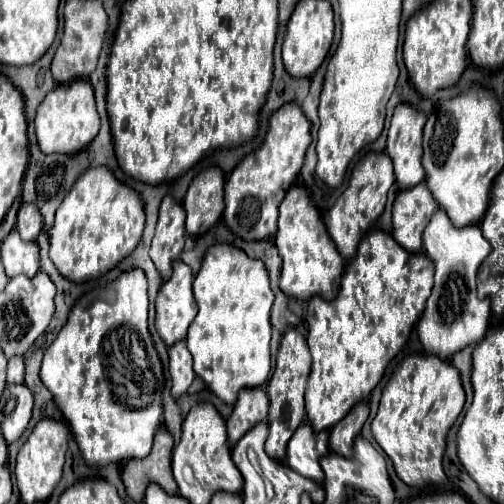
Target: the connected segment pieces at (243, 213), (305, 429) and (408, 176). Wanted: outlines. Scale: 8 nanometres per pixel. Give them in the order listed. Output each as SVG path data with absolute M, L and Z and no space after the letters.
M286 103L272 115L264 145L256 153L246 155L226 181L224 223L234 235L244 241L262 241L276 233L278 205L296 181L310 141L310 123L298 103Z
M304 423L298 427L298 431L292 435L288 443L288 455L286 463L306 479L312 479L316 483L324 481L324 471L320 466L320 456L316 451L316 431L310 427L310 423Z
M406 103L396 107L390 121L386 153L394 163L396 183L402 191L424 181L424 167L420 161L424 123L426 115Z

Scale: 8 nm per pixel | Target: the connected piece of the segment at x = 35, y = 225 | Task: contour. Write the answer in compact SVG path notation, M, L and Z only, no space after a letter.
M24 203L20 207L16 229L24 241L34 241L38 237L38 233L42 231L42 215L34 203Z

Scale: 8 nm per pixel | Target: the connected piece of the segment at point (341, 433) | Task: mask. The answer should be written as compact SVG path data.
M360 401L358 405L352 407L352 411L330 429L330 449L338 455L344 457L352 457L352 447L354 447L354 439L358 437L364 421L368 419L370 407L368 403Z

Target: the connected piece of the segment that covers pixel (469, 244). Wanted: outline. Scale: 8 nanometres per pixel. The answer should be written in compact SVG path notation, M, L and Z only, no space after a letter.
M438 209L424 231L424 251L434 263L434 287L418 321L418 335L426 355L436 355L442 361L450 361L452 355L462 351L466 345L482 341L488 329L490 299L478 299L476 271L492 247L484 239L478 225L454 227L446 211Z

